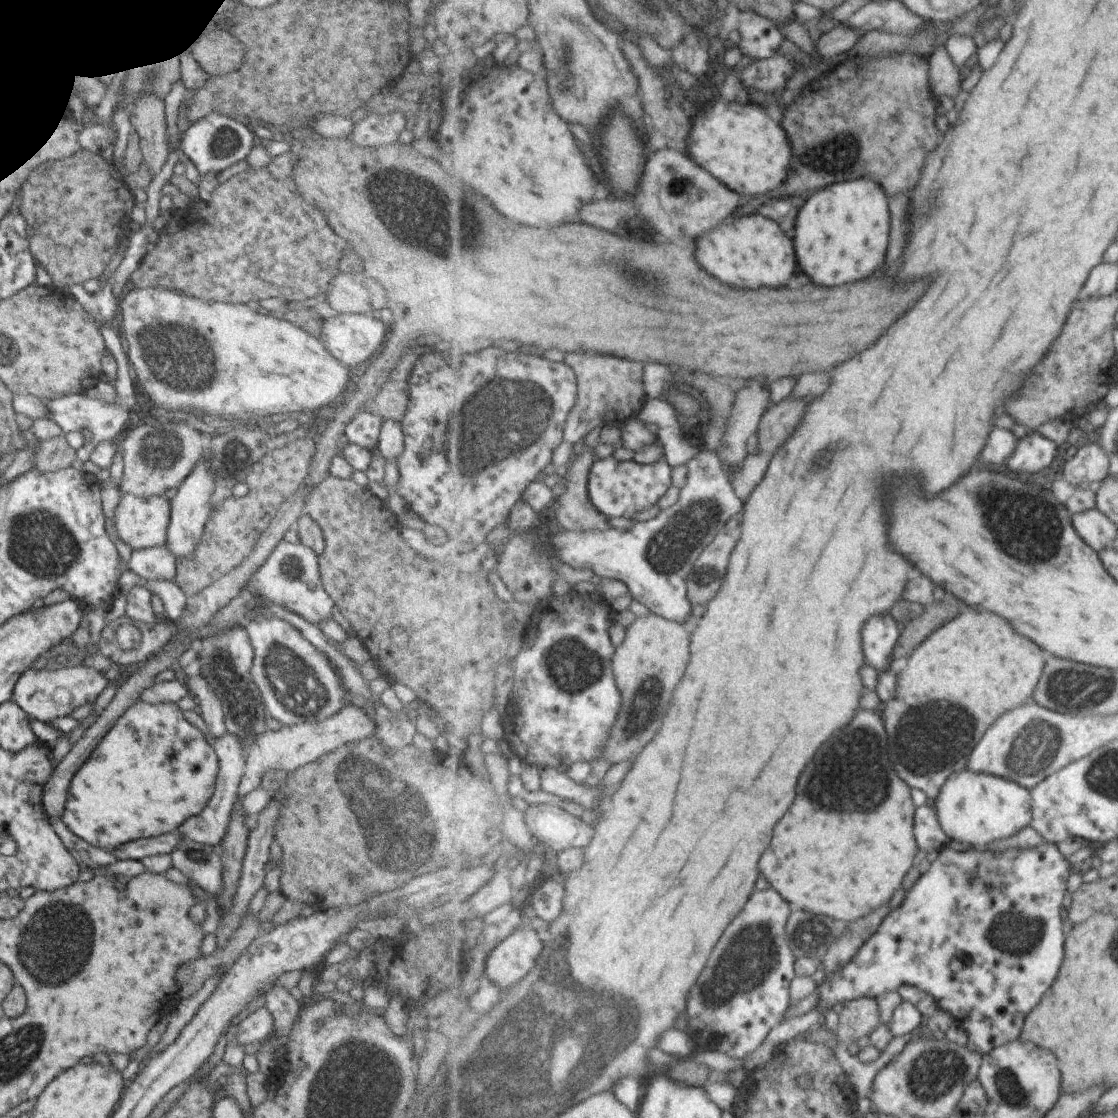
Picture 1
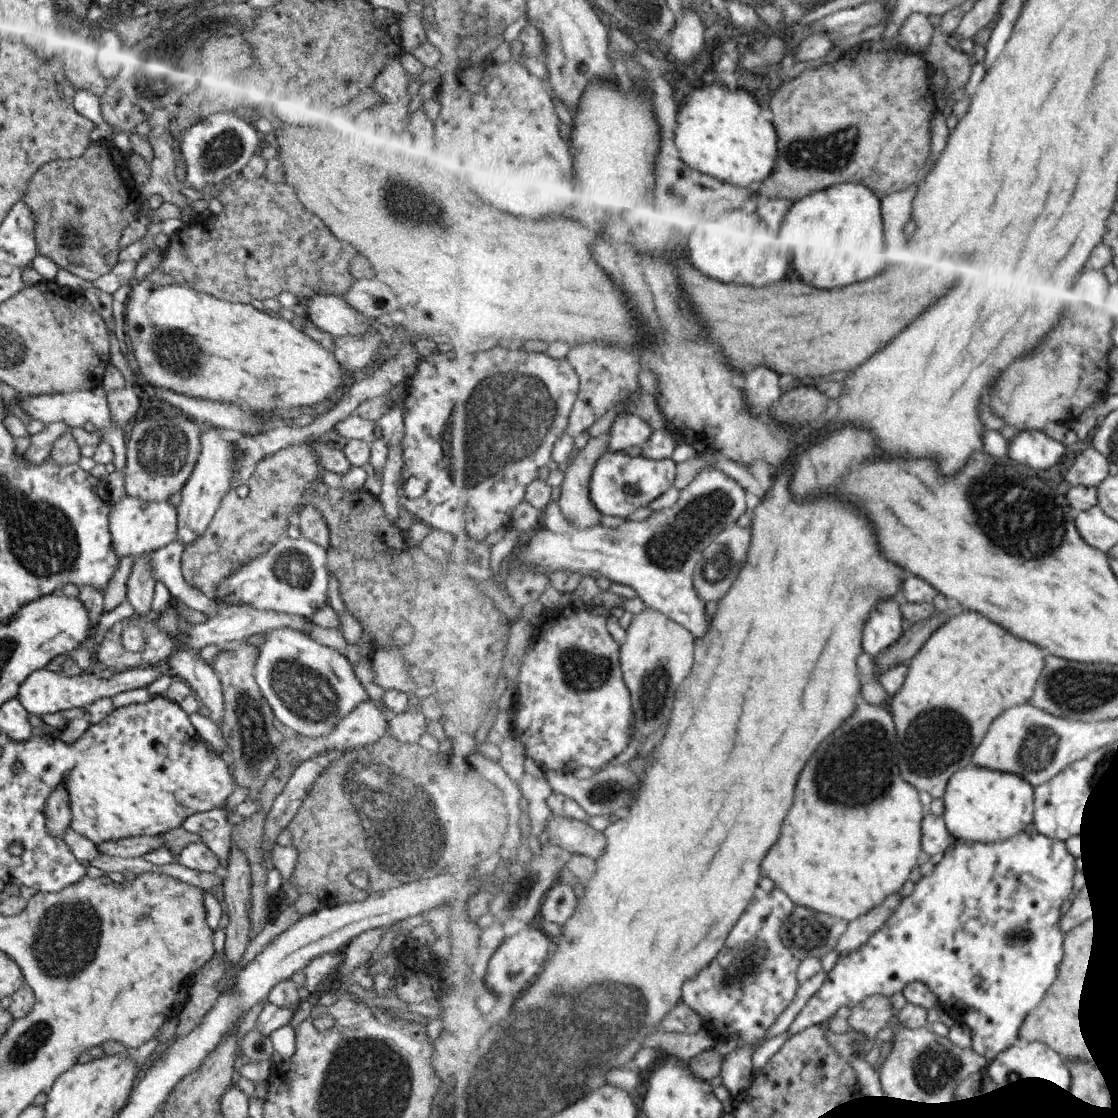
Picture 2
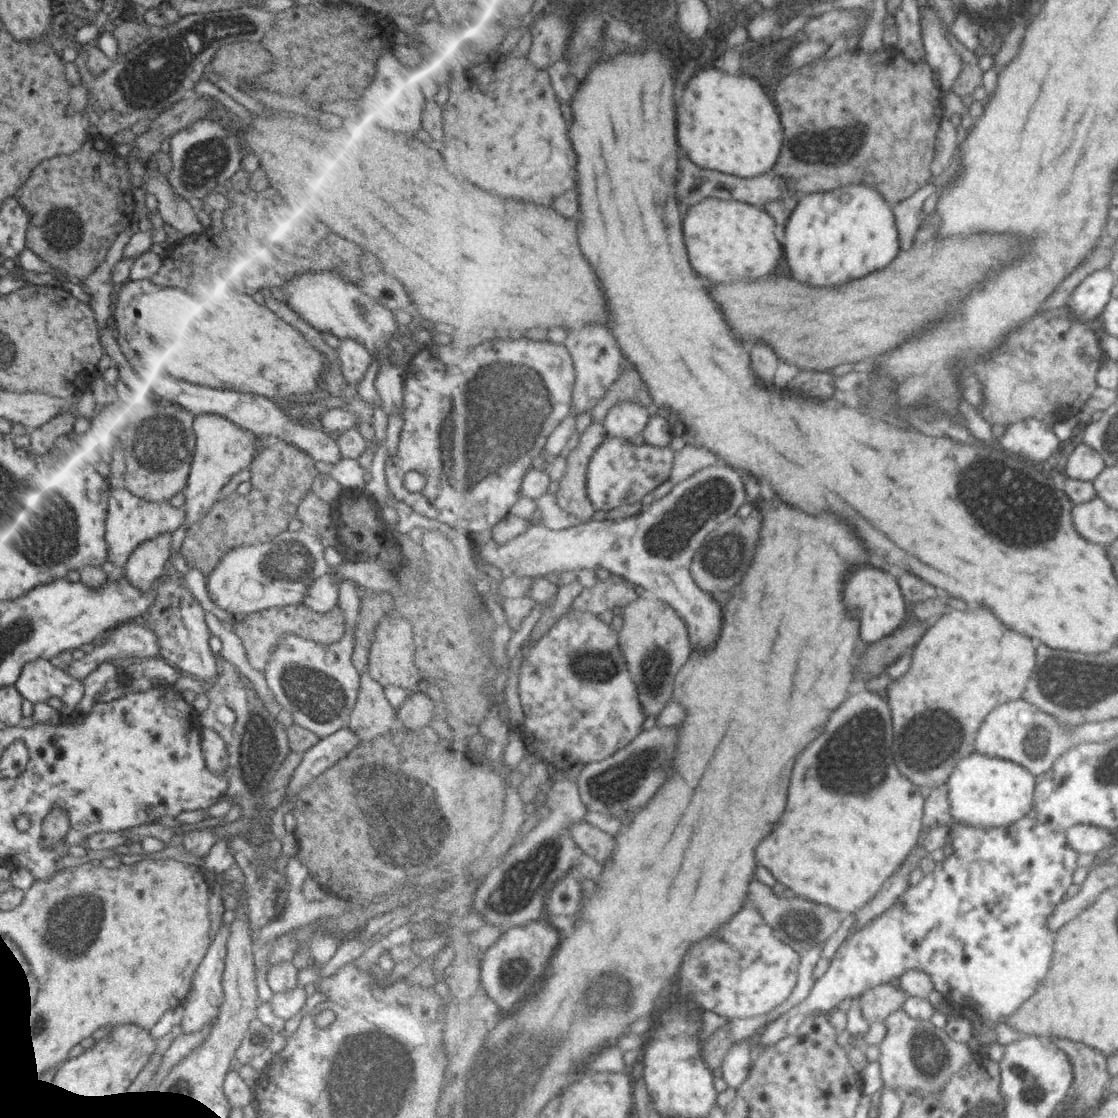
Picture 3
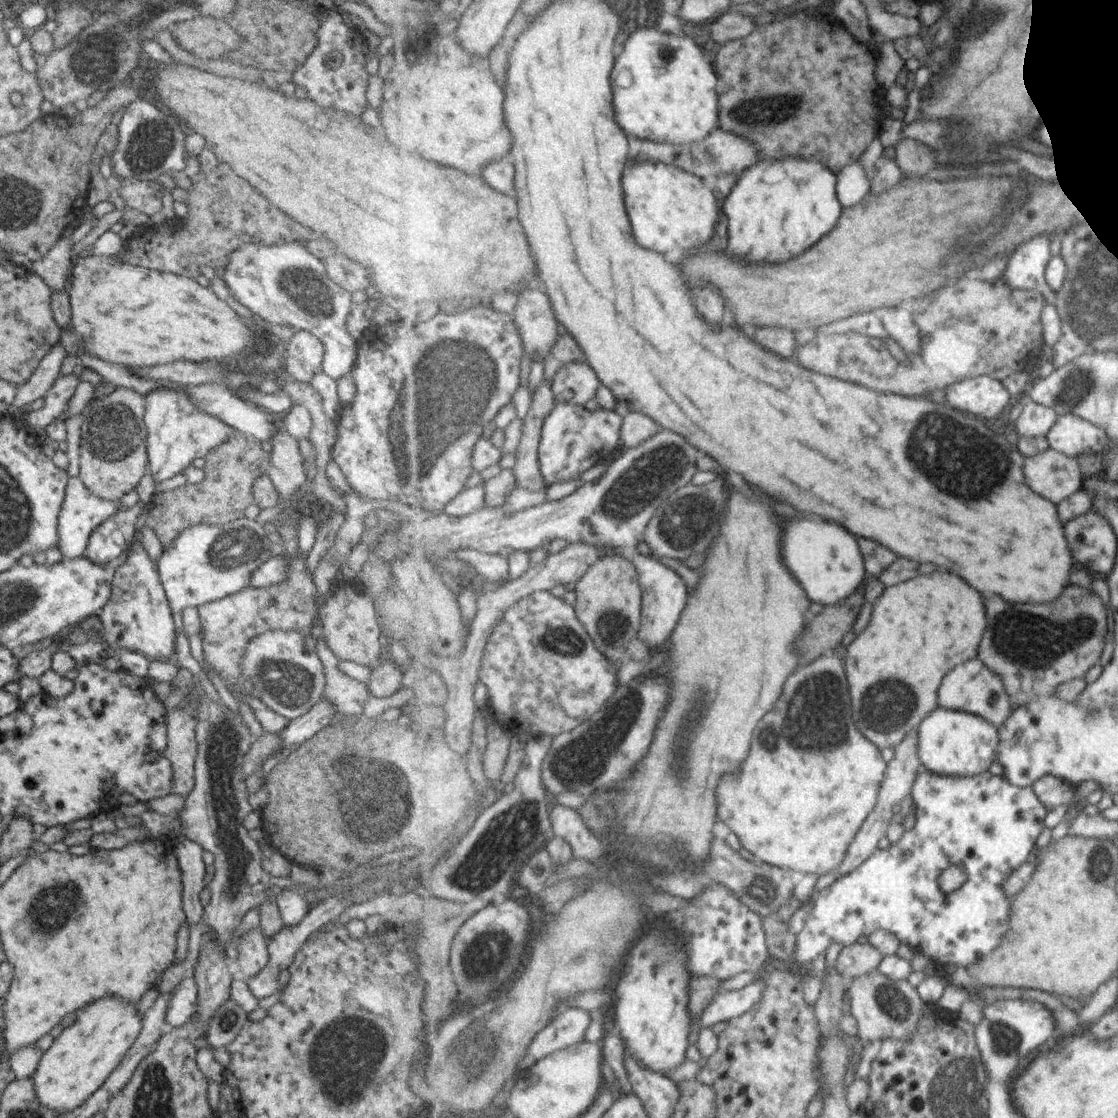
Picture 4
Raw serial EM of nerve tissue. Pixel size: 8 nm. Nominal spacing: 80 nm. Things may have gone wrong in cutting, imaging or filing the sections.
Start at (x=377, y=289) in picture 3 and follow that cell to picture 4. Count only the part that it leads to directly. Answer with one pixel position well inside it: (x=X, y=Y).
(x=351, y=277)

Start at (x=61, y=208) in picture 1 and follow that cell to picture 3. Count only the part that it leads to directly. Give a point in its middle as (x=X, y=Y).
(x=76, y=204)

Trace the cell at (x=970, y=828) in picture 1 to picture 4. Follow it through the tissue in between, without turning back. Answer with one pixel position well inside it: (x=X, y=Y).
(x=953, y=743)

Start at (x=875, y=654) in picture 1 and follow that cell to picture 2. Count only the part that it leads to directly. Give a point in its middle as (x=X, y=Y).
(x=885, y=627)

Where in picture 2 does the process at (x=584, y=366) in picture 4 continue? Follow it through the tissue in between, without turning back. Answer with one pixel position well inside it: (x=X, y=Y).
(x=630, y=430)

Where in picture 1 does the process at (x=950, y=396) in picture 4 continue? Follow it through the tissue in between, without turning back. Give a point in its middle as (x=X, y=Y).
(x=1034, y=454)

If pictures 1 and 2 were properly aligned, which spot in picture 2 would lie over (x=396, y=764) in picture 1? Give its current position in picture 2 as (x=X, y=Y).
(x=401, y=765)

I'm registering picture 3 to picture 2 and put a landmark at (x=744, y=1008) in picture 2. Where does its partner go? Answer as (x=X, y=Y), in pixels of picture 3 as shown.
(x=744, y=1002)

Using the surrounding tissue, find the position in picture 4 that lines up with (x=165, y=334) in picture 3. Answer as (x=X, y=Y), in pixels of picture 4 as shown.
(x=120, y=311)

